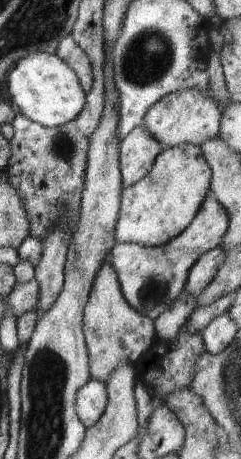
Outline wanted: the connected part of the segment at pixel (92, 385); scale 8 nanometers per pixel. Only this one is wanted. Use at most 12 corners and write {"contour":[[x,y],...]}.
{"contour":[[90,379],[77,392],[78,418],[87,429],[104,414],[105,384]]}

